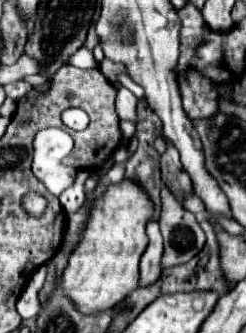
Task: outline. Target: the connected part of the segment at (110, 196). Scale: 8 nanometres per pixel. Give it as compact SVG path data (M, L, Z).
M133 181L111 185L95 201L91 219L81 241L69 255L69 263L59 277L59 285L69 301L83 315L111 311L123 297L139 287L139 257L147 247L145 225L153 215L153 203L147 193Z

